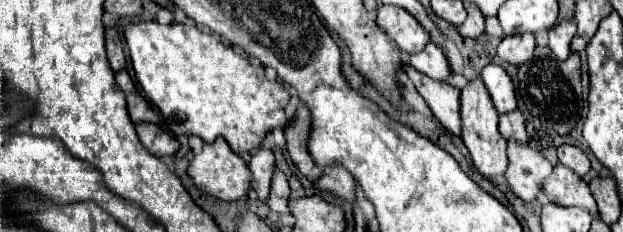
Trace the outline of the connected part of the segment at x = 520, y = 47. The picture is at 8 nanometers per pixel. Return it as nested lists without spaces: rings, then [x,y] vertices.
[[[531,33],[505,37],[497,47],[497,55],[501,57],[501,61],[511,65],[523,65],[525,61],[531,61],[533,51],[535,51],[535,39]]]

